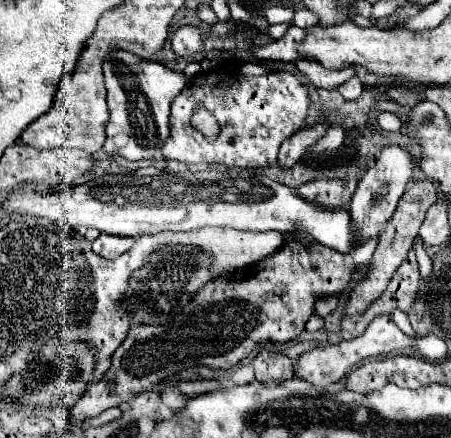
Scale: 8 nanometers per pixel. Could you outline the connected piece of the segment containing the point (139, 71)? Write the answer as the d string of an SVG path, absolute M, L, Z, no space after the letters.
M114 51L104 59L104 81L108 89L110 123L106 125L106 155L122 155L128 161L154 159L154 155L168 141L170 103L186 87L188 77L174 73L158 61L140 59L126 51Z

